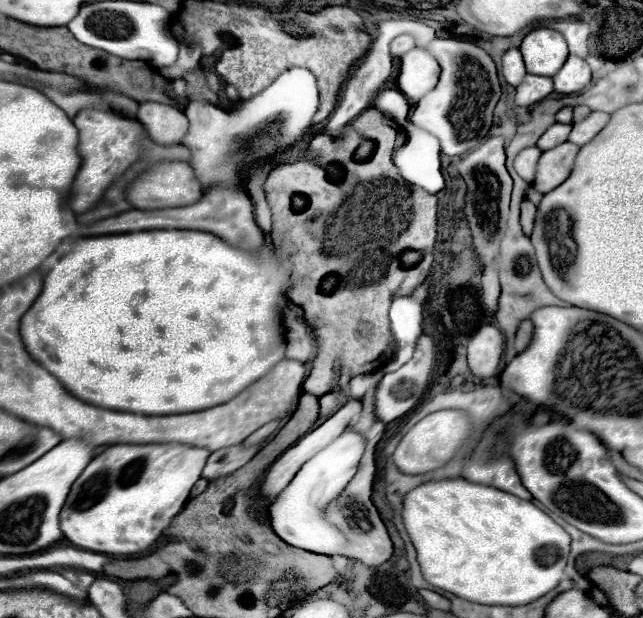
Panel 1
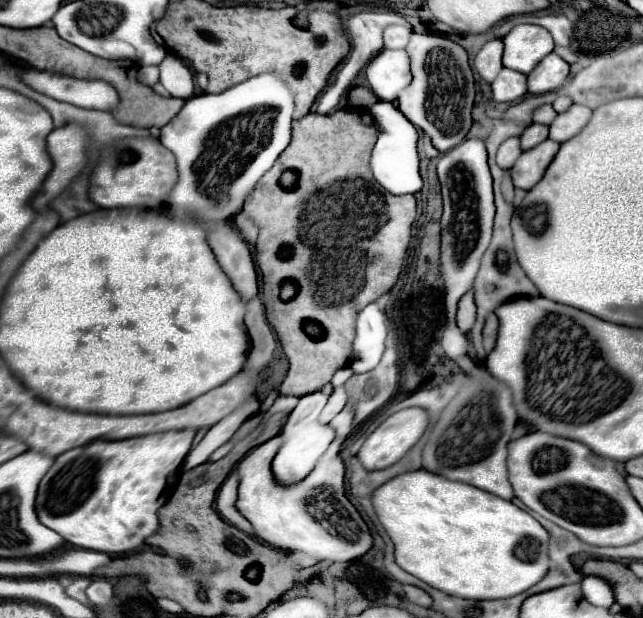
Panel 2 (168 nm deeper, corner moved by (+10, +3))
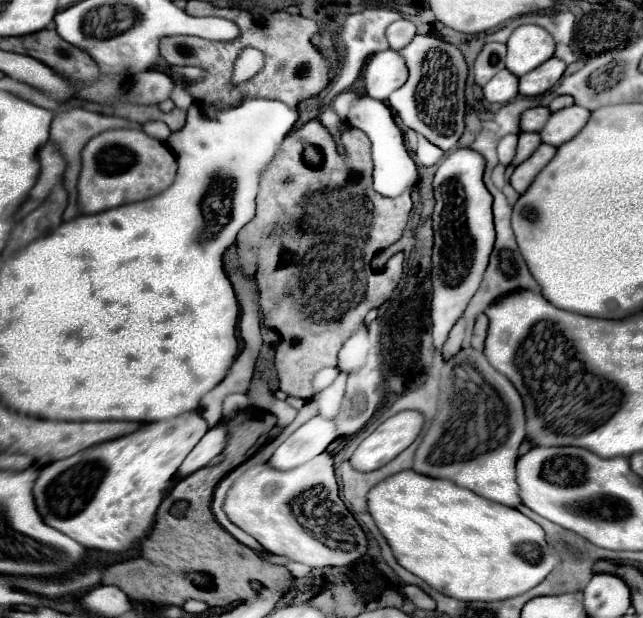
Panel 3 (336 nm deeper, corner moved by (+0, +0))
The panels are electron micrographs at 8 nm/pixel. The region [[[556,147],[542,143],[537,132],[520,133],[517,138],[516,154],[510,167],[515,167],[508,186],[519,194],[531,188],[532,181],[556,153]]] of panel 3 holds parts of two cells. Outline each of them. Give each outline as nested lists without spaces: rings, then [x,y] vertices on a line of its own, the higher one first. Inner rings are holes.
[[[537,132],[520,133],[517,138],[516,154],[513,155],[510,167],[516,167],[523,161],[526,161],[542,143],[540,135]]]
[[[541,143],[539,148],[526,159],[517,165],[510,177],[508,186],[514,188],[519,194],[531,188],[532,181],[541,172],[541,169],[547,165],[556,153],[556,147]]]

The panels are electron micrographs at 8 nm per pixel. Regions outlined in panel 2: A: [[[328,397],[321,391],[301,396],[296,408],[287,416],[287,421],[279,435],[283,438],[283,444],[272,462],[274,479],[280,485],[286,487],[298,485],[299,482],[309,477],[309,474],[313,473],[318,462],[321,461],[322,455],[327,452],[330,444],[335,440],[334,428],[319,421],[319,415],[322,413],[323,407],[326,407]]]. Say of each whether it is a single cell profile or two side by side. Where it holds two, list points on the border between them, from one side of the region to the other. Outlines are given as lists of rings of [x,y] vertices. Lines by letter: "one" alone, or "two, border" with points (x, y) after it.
A: one

